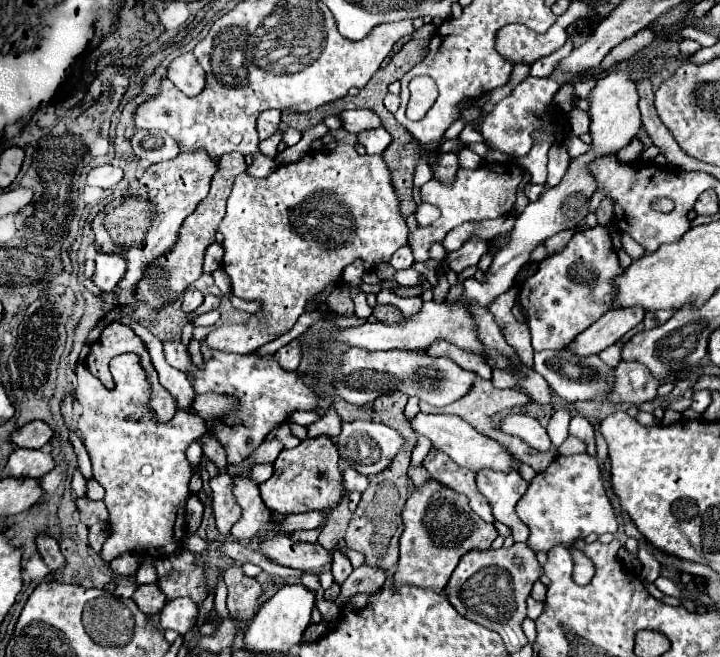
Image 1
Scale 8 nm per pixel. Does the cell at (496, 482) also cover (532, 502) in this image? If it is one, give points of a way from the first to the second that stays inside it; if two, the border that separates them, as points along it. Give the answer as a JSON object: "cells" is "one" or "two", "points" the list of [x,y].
{"cells":"two","points":[[527,542],[530,531],[516,514],[515,505],[524,497],[528,482]]}

